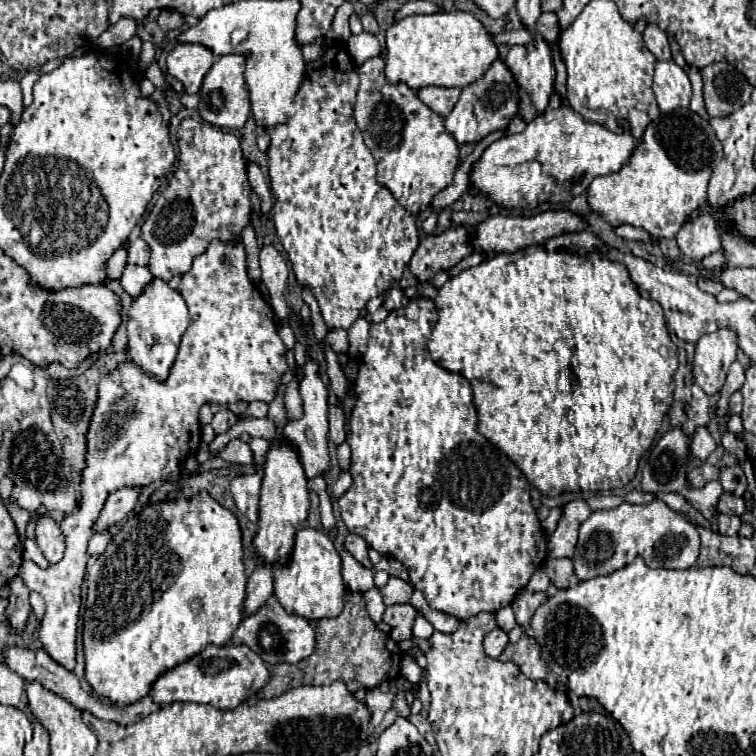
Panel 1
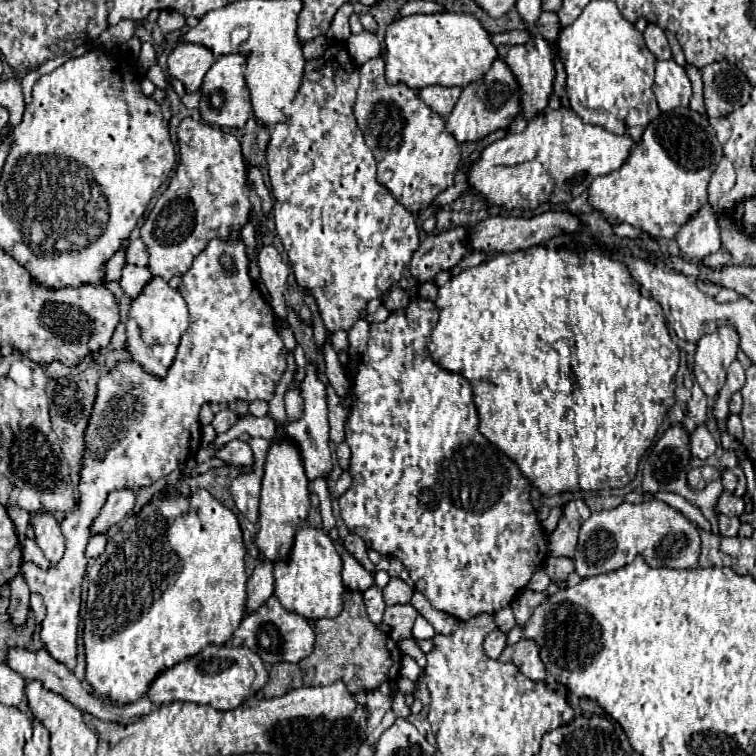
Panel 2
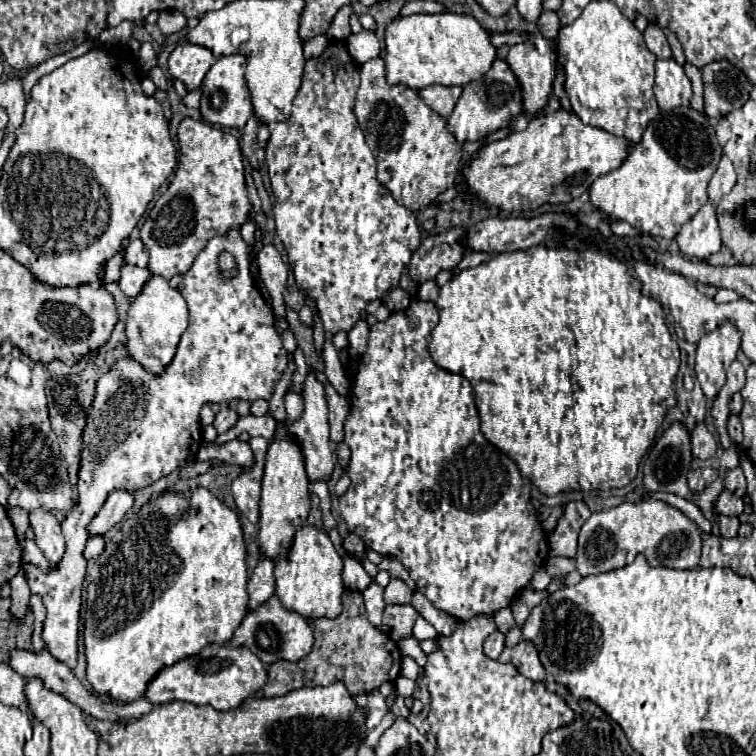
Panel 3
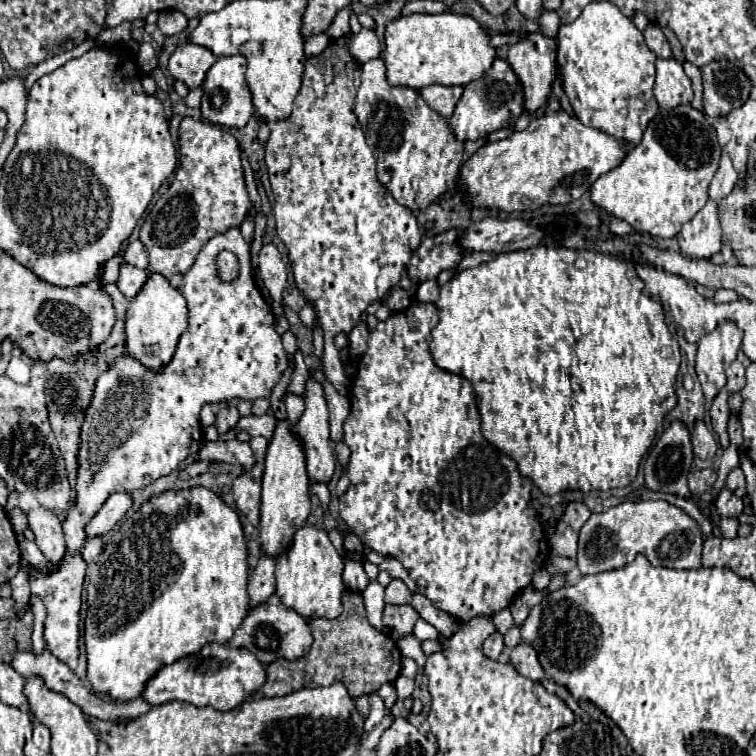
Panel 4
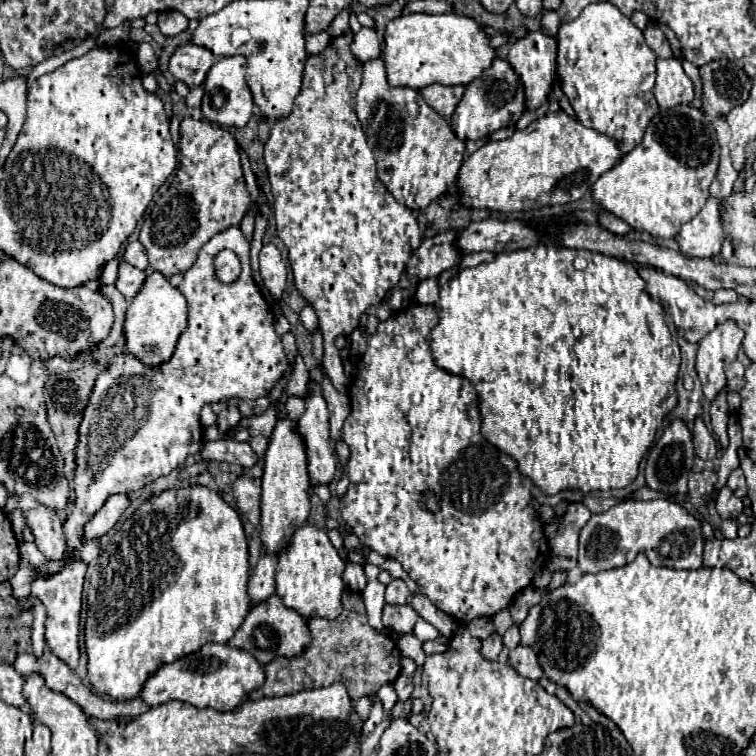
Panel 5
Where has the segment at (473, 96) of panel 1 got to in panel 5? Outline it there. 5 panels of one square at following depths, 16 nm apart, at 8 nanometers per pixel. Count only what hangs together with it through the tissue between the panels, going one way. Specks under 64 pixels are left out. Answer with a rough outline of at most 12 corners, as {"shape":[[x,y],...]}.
{"shape":[[496,58],[450,118],[460,140],[514,126],[524,86]]}

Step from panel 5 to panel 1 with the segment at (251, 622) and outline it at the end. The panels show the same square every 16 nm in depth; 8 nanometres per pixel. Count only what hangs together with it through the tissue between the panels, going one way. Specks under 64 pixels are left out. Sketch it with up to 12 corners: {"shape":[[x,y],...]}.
{"shape":[[270,596],[240,622],[232,644],[248,644],[270,666],[298,664],[316,630]]}

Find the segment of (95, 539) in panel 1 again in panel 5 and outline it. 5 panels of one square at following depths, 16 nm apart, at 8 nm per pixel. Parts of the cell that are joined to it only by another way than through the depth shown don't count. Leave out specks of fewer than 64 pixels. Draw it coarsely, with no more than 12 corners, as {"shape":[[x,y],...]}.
{"shape":[[88,540],[76,556],[86,564],[100,556],[100,540]]}

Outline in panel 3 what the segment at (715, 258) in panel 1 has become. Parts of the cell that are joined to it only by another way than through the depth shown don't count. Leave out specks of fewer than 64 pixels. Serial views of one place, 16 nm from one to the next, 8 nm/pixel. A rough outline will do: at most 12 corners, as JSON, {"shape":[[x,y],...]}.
{"shape":[[728,248],[721,250],[705,261],[711,265],[734,265]]}

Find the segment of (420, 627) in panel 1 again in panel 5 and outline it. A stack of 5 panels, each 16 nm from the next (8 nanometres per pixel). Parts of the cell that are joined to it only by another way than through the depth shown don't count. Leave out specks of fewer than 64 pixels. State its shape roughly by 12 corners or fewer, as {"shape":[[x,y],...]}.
{"shape":[[416,622],[412,634],[418,640],[436,640],[440,636],[432,624]]}

